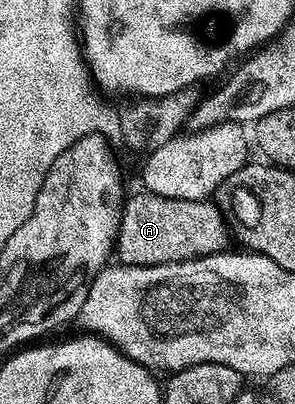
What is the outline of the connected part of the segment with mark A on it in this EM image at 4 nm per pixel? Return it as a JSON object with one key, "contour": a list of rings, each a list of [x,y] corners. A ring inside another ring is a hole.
{"contour":[[[139,191],[127,198],[120,216],[120,226],[116,235],[114,257],[122,265],[165,265],[175,261],[193,261],[196,257],[205,257],[225,252],[229,248],[230,225],[225,214],[220,212],[219,205],[211,200],[191,201],[159,197],[157,193]]]}

